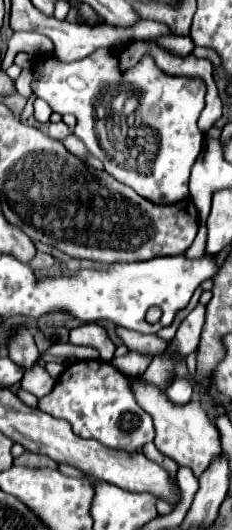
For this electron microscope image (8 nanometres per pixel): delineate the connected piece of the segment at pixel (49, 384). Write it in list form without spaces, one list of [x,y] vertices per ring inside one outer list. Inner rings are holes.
[[[35,365],[31,371],[27,371],[21,379],[21,389],[33,393],[37,399],[45,397],[55,385],[55,379],[39,365]]]

